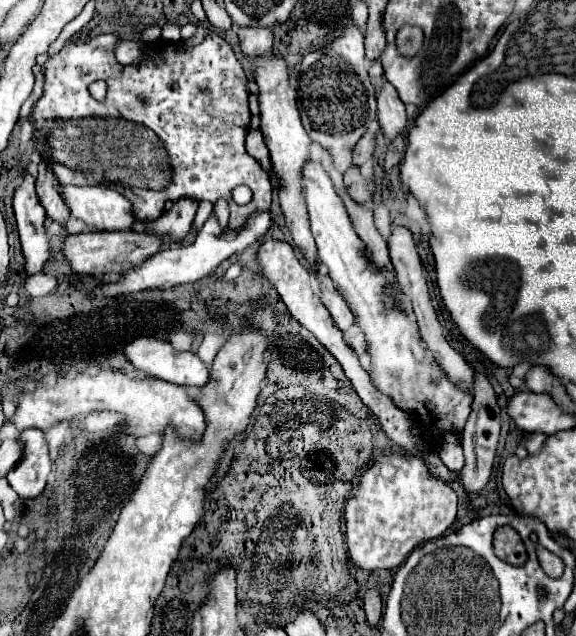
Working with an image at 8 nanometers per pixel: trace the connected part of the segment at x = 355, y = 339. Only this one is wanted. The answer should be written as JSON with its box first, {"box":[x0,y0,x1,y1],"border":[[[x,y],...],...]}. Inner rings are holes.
{"box":[343,326,370,368],"border":[[[355,326],[350,327],[343,334],[345,342],[357,353],[361,363],[366,364],[368,362],[368,368],[370,366],[370,357],[367,353],[367,341],[365,335]]]}

